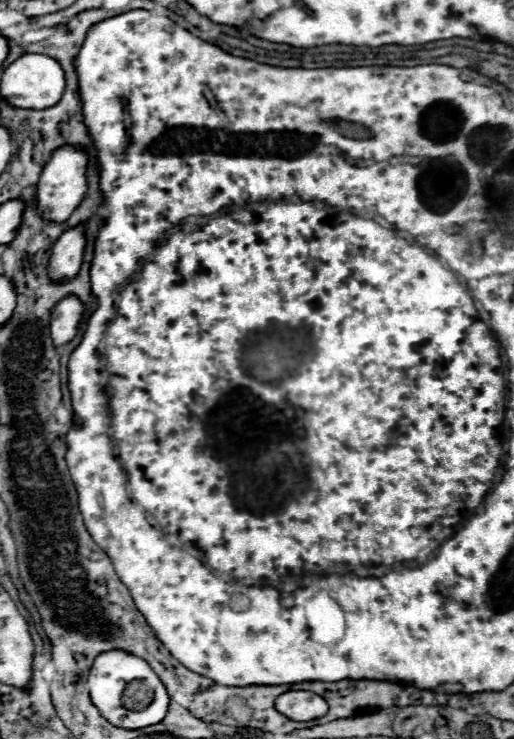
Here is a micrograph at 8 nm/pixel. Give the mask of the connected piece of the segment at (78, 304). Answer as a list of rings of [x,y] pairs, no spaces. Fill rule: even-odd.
[[[64,297],[64,301],[60,301],[52,313],[52,339],[54,345],[60,347],[68,341],[72,341],[78,333],[78,325],[82,321],[84,315],[84,305],[78,297]]]

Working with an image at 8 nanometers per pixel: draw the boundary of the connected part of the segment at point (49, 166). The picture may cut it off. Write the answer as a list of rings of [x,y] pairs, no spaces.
[[[62,145],[60,149],[56,149],[56,153],[52,153],[50,161],[44,165],[44,171],[38,181],[38,213],[50,221],[58,221],[58,223],[66,221],[86,197],[88,191],[86,171],[88,171],[86,149],[76,145]]]

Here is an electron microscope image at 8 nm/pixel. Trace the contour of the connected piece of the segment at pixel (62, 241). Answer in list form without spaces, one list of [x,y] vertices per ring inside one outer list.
[[[84,223],[68,227],[56,241],[52,249],[50,267],[48,267],[48,273],[54,281],[70,279],[78,273],[84,259],[84,249],[86,249],[84,229],[86,229]]]

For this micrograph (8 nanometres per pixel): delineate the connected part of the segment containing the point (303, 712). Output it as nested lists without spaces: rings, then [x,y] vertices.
[[[288,691],[276,699],[276,709],[294,721],[312,721],[328,711],[328,703],[312,691]]]

